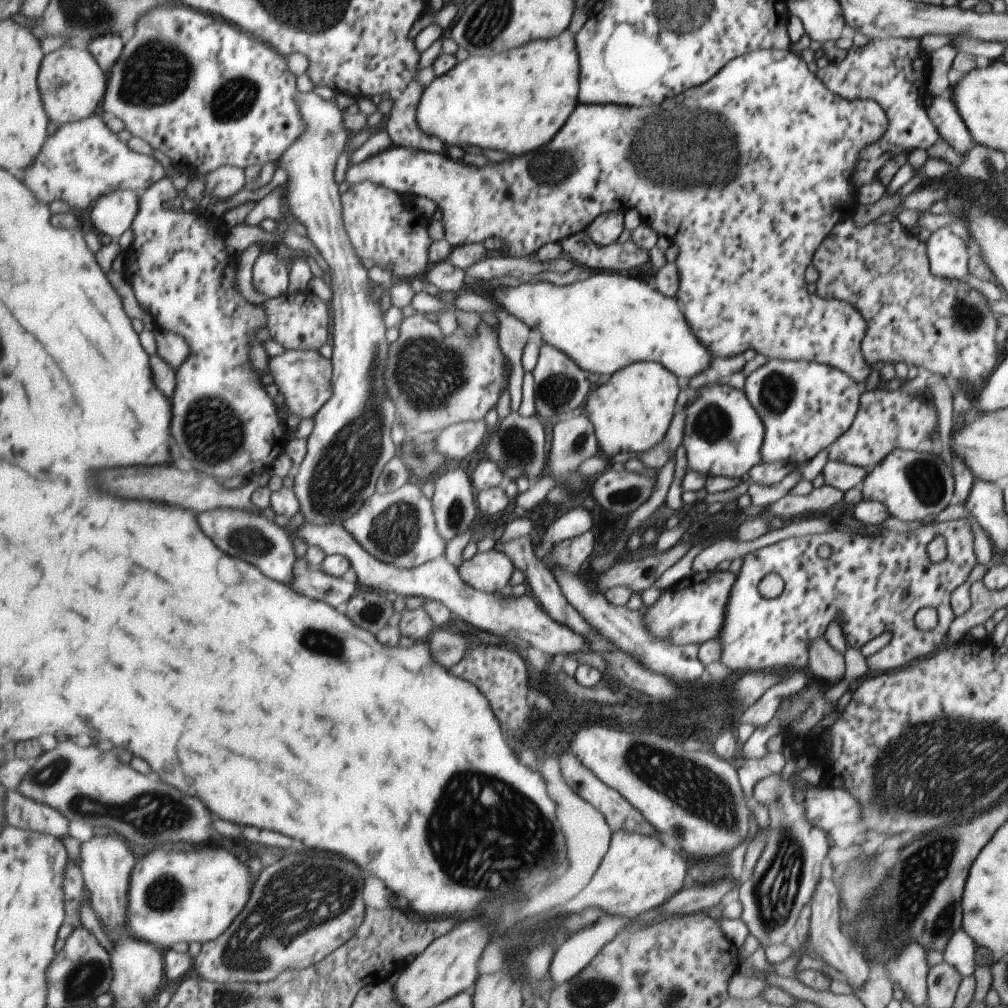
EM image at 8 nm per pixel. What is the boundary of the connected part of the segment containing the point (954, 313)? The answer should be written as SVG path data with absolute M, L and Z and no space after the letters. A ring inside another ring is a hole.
M851 218L849 220L841 221L837 223L831 230L831 234L827 236L821 242L820 246L816 248L815 255L813 255L813 260L811 266L818 270L818 279L815 284L813 284L813 289L817 296L823 297L825 299L837 299L839 301L848 302L860 315L864 317L867 322L867 331L863 340L860 342L860 351L863 353L864 360L869 366L874 366L876 362L883 362L895 364L896 362L903 362L909 367L916 366L917 368L923 368L928 370L931 374L939 374L942 377L949 377L960 383L962 381L967 381L973 386L981 385L983 380L987 382L989 378L989 372L993 370L993 364L995 364L995 342L993 342L993 330L995 330L995 318L991 316L986 300L984 296L981 296L975 289L969 286L969 282L972 281L956 281L949 280L945 277L937 277L933 274L927 272L927 245L911 236L905 234L905 230L901 228L899 222L895 222L895 218L887 223L868 223L867 225L856 228L853 226Z

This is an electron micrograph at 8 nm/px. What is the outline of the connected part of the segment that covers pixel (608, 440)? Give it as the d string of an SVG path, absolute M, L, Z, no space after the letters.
M653 361L628 364L627 367L621 367L619 371L611 374L605 384L596 385L593 392L588 394L583 413L592 424L599 454L608 459L619 452L641 452L655 446L655 442L661 438L661 434L667 428L667 422L671 418L673 400L677 398L677 392L679 392L677 378L664 365Z

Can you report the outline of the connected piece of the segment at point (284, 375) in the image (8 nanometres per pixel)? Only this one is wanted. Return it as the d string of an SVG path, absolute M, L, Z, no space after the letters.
M288 349L285 354L271 359L270 367L272 372L269 373L268 379L274 382L279 388L279 392L285 397L285 404L289 412L300 419L313 419L314 416L323 408L332 395L332 360L323 358L318 351L296 351Z

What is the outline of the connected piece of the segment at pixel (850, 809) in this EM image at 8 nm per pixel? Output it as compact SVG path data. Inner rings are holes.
M817 784L806 790L803 785L799 785L794 788L794 797L802 804L807 822L825 832L840 828L844 823L855 822L859 824L862 820L861 805L858 805L854 796L843 789L819 788L819 784Z

